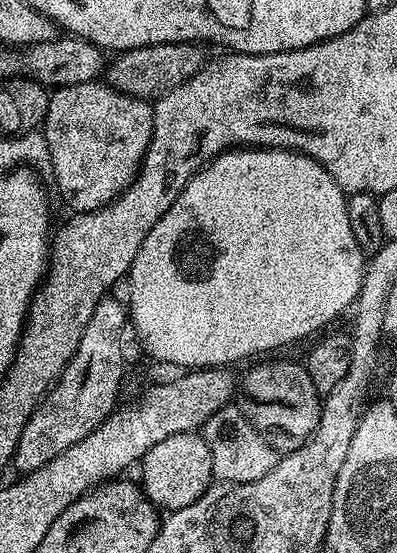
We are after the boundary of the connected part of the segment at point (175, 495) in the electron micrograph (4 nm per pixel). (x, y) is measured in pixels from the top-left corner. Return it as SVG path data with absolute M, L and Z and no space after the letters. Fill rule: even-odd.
M199 431L173 434L170 438L158 442L144 455L144 459L138 465L144 493L148 496L151 504L157 509L176 512L179 508L190 506L207 488L212 487L214 477L212 475L212 458L210 446L204 441Z

